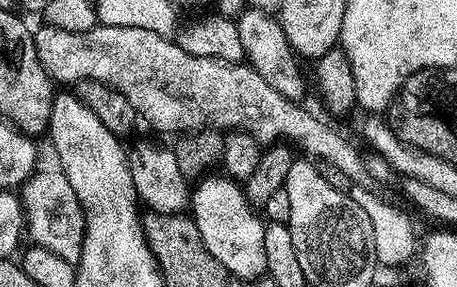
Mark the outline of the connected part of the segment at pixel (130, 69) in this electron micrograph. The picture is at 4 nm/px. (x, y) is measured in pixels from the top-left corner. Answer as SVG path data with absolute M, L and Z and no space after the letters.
M40 25L40 28L35 28L32 40L38 53L38 61L42 61L42 69L46 69L48 76L57 84L75 85L83 79L102 81L118 93L122 93L122 97L126 97L126 101L134 105L137 116L143 122L145 119L156 131L180 131L176 133L195 133L209 129L221 133L245 131L262 145L276 145L283 141L297 152L303 153L309 160L330 161L330 165L342 169L357 188L368 187L372 183L372 171L368 168L367 161L360 156L359 149L346 136L339 135L330 124L323 123L316 115L311 115L302 107L304 105L288 100L278 93L247 62L228 62L194 56L192 53L186 53L186 50L169 36L159 35L141 27L97 25L86 33L66 33L66 29Z

